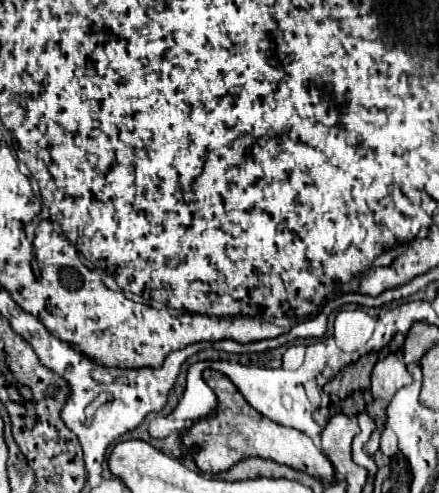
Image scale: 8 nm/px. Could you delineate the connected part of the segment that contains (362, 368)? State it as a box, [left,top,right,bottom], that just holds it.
[323,353,378,403]

